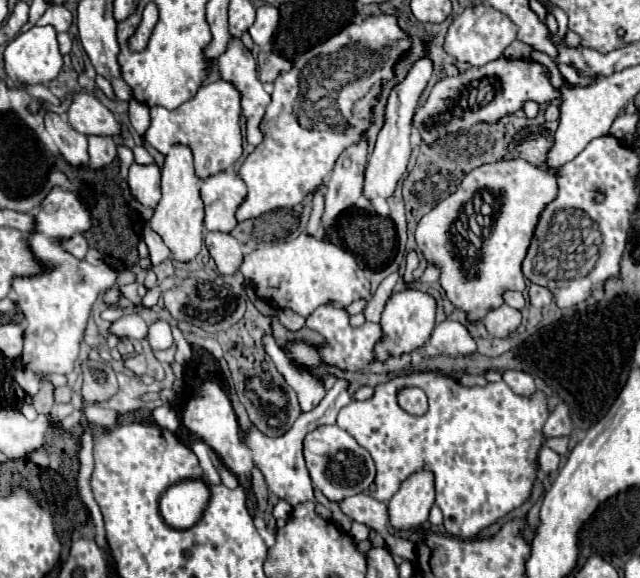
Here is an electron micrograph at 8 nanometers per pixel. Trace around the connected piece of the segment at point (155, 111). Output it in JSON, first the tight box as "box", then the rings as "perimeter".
{"box":[146,81,242,179],"perimeter":[[[214,81],[200,87],[198,93],[178,109],[168,111],[164,107],[150,107],[150,115],[152,123],[146,131],[146,141],[162,155],[166,155],[174,145],[186,145],[192,151],[194,171],[200,179],[230,169],[242,155],[240,95],[232,83]]]}

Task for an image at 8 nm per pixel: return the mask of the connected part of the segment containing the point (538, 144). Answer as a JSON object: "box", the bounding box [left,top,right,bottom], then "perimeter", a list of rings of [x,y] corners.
{"box":[516,131,552,167],"perimeter":[[[536,131],[534,135],[528,135],[526,141],[516,147],[516,151],[522,159],[542,167],[542,163],[546,161],[546,151],[550,151],[550,143],[552,143],[552,133]]]}

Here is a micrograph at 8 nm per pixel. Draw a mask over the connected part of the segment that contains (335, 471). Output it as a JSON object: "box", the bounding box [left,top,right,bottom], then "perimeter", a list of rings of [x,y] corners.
{"box":[304,425,376,503],"perimeter":[[[322,425],[306,435],[304,439],[304,459],[310,471],[312,483],[330,499],[340,503],[344,497],[352,497],[368,491],[374,481],[376,467],[370,453],[356,443],[344,429],[338,425]]]}

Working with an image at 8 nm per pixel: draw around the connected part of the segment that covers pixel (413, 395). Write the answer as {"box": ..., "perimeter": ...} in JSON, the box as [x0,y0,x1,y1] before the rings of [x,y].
{"box":[398,387,428,415],"perimeter":[[[416,387],[400,391],[398,401],[400,401],[400,407],[406,409],[408,413],[412,413],[412,415],[424,415],[426,409],[428,409],[428,401],[426,401],[424,391],[420,391]]]}

